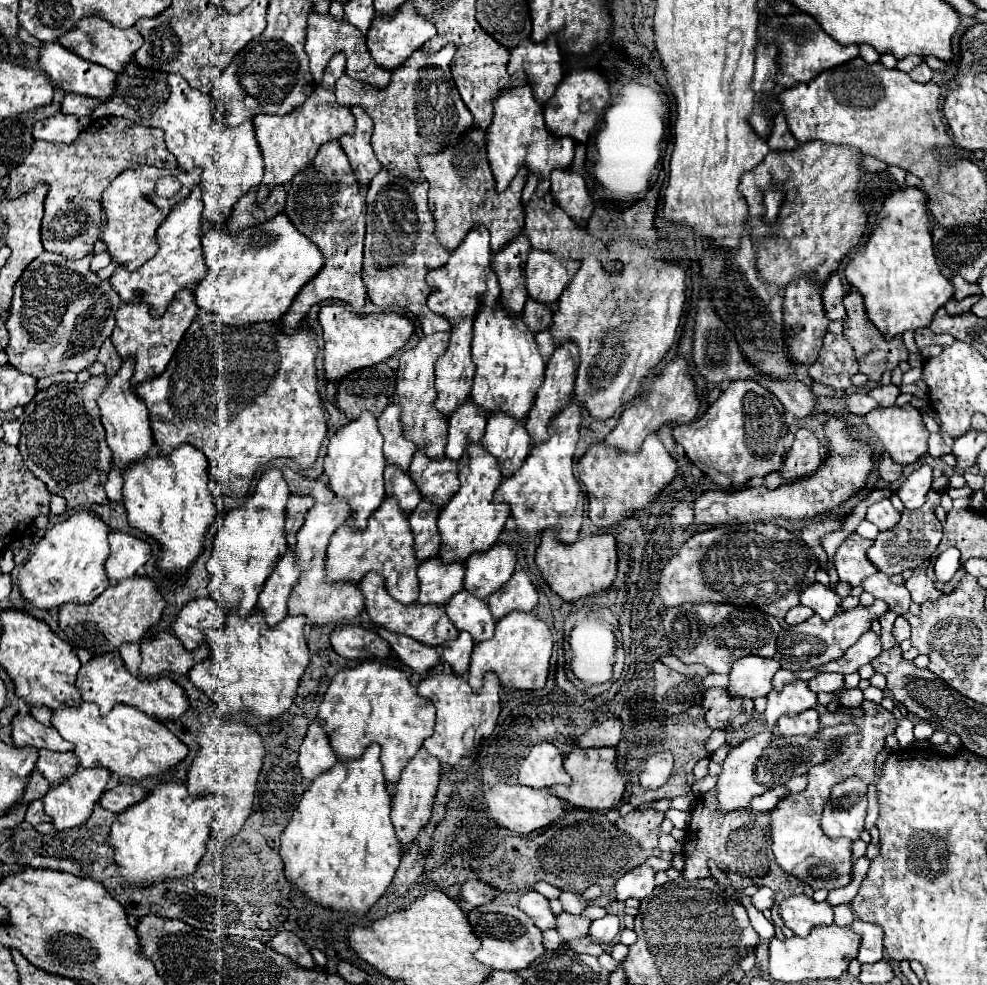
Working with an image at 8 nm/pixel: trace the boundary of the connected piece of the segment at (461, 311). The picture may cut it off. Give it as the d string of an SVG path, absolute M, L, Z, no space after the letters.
M481 226L471 230L461 246L451 252L449 262L439 268L431 270L427 274L427 282L431 286L431 296L427 300L427 306L435 312L441 314L451 322L451 342L447 352L437 360L435 366L435 390L437 390L437 400L435 408L449 418L461 404L467 402L471 394L471 384L473 384L473 360L471 360L471 338L473 338L473 320L477 316L477 306L481 306L481 294L485 294L489 300L499 298L499 284L497 276L491 270L491 248L489 248L489 232Z

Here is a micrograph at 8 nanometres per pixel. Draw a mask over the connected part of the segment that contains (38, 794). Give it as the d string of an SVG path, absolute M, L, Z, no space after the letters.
M34 770L31 780L29 780L29 786L27 786L27 790L25 790L25 796L23 796L21 802L41 800L43 794L47 794L47 792L49 792L49 782L45 780L45 776L43 776L41 772Z

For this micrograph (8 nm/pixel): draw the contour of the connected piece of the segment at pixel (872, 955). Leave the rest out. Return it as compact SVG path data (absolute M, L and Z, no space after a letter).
M855 920L849 928L861 936L861 948L859 948L859 956L857 956L857 960L861 964L873 964L873 962L883 960L883 930L881 930L881 926Z

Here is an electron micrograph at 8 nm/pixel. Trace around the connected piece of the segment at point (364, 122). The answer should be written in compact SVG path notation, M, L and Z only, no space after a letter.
M353 106L351 114L355 116L355 134L343 136L339 140L339 144L351 162L351 168L355 172L355 178L357 178L361 190L367 190L373 176L381 170L381 164L377 162L373 148L371 148L373 120L361 106Z

